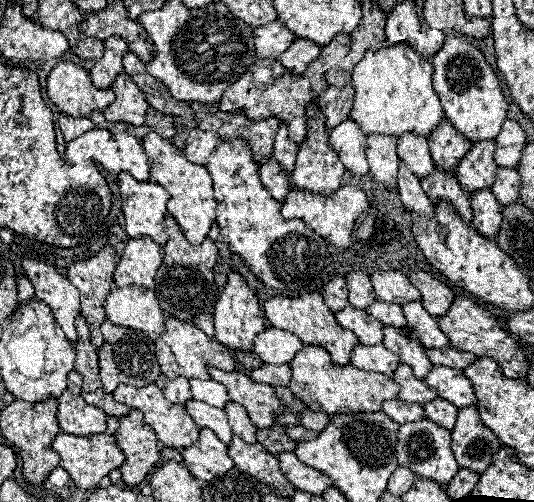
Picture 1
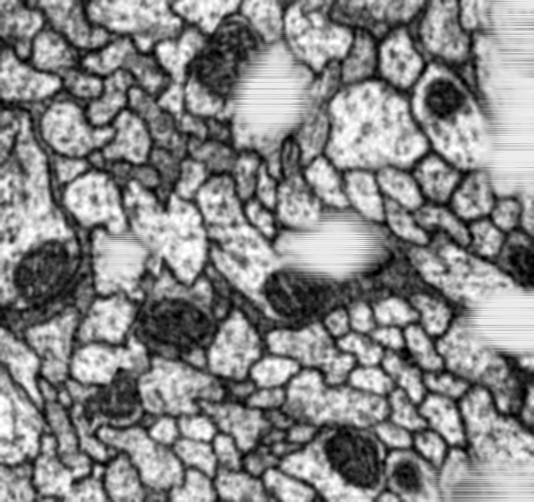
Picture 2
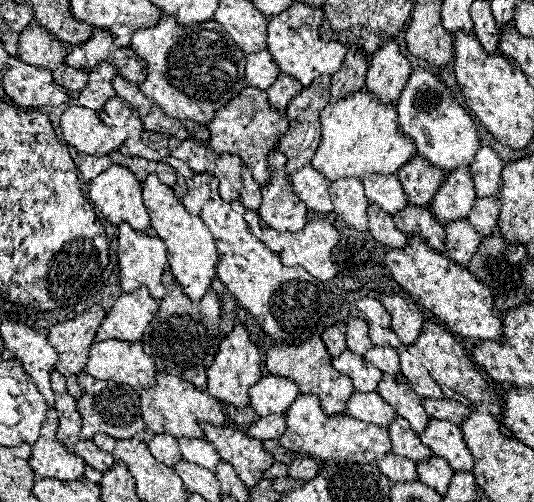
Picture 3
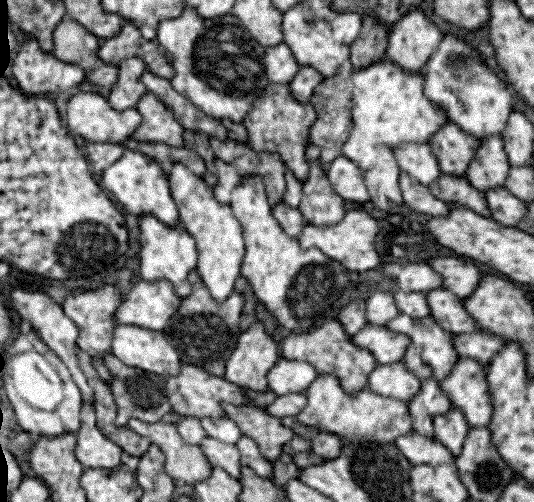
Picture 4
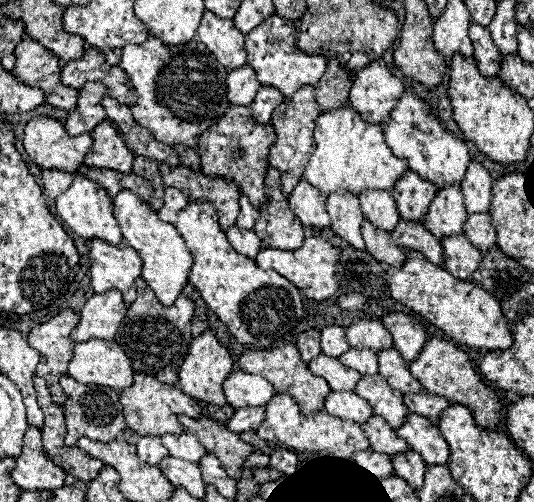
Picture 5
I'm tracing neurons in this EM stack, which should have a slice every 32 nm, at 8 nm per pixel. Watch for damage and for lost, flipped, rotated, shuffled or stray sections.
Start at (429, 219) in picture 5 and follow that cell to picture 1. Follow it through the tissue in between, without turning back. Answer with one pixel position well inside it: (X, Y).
(477, 171)

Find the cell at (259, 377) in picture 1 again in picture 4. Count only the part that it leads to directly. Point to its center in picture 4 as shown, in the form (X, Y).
(284, 406)

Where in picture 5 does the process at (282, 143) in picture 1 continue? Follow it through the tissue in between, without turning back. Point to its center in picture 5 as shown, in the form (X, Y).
(249, 215)

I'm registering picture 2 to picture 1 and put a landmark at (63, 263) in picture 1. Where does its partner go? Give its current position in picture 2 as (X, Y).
(18, 324)

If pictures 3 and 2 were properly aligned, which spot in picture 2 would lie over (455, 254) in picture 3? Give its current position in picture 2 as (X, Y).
(483, 253)

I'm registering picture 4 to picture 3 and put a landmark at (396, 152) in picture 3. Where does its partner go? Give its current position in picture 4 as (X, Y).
(426, 115)

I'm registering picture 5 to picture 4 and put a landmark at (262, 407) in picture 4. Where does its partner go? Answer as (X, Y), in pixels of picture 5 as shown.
(220, 420)

